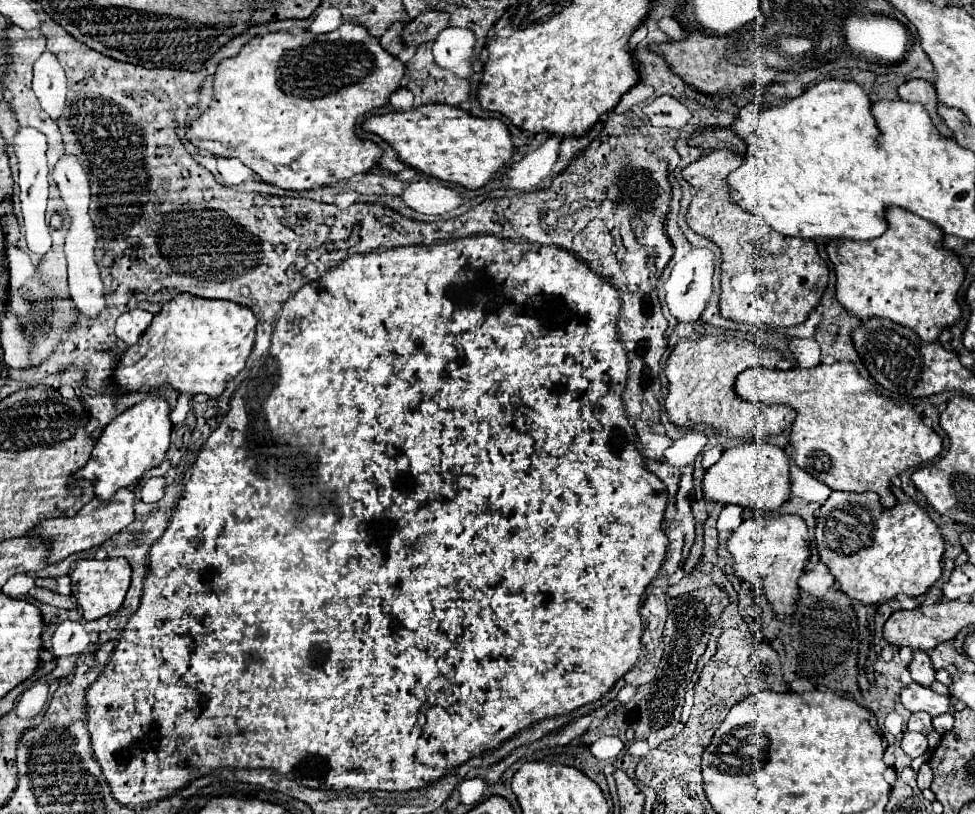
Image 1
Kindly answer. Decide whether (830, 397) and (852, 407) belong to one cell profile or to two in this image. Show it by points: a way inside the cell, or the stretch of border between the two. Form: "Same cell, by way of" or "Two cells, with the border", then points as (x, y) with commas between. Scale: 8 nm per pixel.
Same cell, by way of (838, 404)

